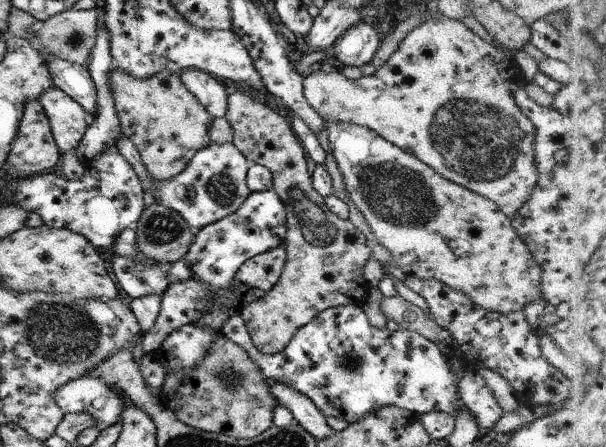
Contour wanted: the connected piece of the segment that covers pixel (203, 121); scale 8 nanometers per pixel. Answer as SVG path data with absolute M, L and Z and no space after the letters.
M111 65L108 71L108 89L121 133L133 143L149 179L171 181L179 175L191 157L210 143L208 128L212 118L199 101L183 87L179 74L159 71L149 79L131 79L119 66Z

